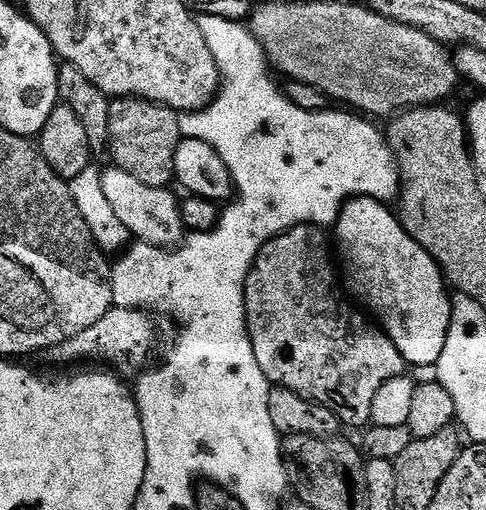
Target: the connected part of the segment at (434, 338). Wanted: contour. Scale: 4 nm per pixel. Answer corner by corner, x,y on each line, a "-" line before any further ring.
350,198
342,206
335,223
335,250
343,271
343,282
348,293
376,319
386,336
395,344
395,348
399,348
406,364
410,367
433,368
436,367
439,356
443,356
443,344
447,344
453,307
451,290
441,269
437,267
437,261
410,236
401,226
400,217
394,211
392,214
389,209
386,203
376,202
373,198

